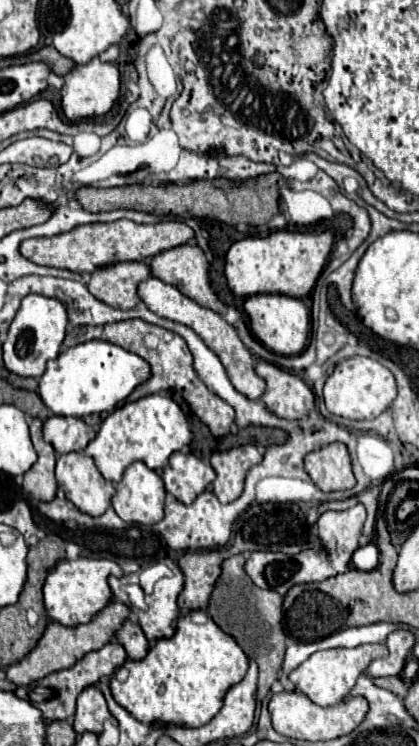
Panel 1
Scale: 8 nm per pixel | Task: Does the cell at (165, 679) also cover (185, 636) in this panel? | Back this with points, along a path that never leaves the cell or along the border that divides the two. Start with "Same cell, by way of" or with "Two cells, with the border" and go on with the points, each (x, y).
Same cell, by way of (164, 678), (173, 654)

